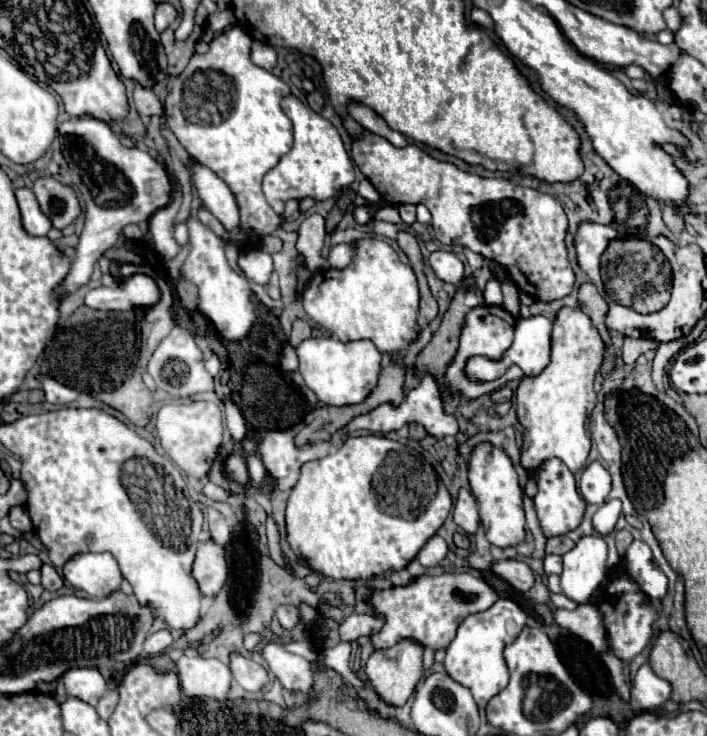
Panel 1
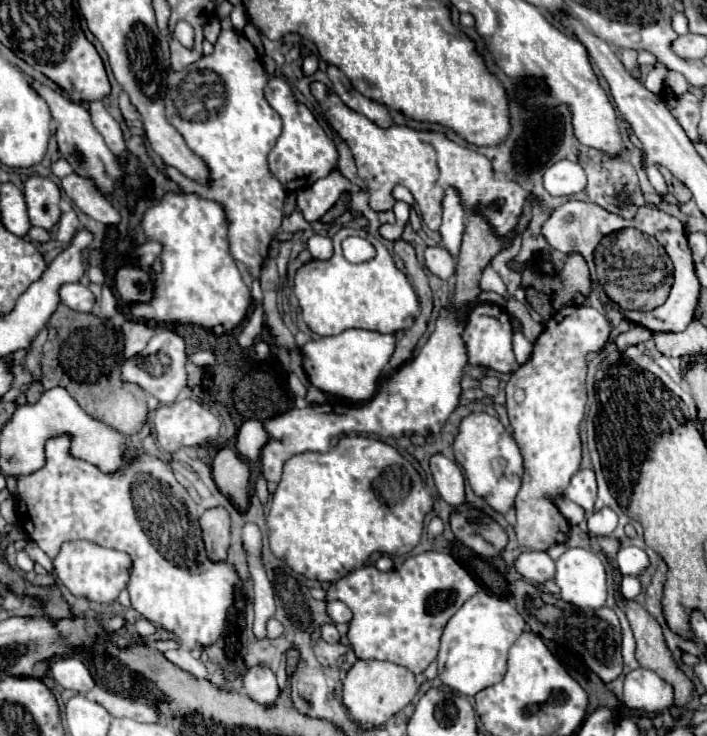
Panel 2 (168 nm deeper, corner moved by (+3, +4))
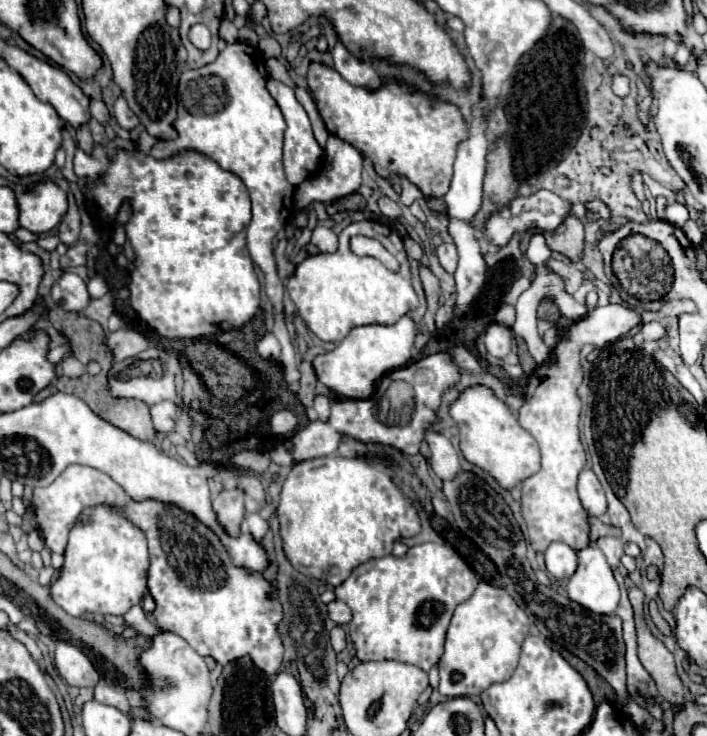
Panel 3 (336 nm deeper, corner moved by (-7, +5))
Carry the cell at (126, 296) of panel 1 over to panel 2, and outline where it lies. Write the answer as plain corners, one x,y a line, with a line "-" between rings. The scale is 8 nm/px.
64,283
58,289
58,295
60,295
60,303
70,307
72,311
92,311
96,303
92,291
80,283

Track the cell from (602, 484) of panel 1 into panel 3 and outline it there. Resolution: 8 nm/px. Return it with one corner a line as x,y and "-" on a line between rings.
582,470
578,478
578,496
590,516
602,516
606,512
604,490
592,470

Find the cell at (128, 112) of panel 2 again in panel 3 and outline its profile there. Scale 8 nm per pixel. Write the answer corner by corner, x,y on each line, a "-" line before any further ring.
120,96
120,98
116,100
116,104
114,104
114,118
116,118
118,124
120,124
122,128
126,128
126,130
132,130
132,128
136,128
136,126
140,124
140,118
128,108
128,102
126,102
124,96

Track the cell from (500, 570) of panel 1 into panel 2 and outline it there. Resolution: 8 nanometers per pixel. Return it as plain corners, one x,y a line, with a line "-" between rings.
526,551
526,553
522,553
518,557
518,561
514,563
514,569
524,579
528,579
532,583
544,583
544,581
548,581
548,579
554,577
556,563
544,551

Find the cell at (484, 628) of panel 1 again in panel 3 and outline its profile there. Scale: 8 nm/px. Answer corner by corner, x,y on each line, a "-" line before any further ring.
480,582
472,598
454,610
446,650
438,662
440,670
440,694
448,698
482,694
490,684
506,682
520,658
520,646
530,630
530,618
520,610
514,598
486,582

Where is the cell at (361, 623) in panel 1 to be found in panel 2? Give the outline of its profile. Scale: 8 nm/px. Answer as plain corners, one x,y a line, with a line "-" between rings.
328,601
326,613
330,615
330,619
332,619
334,623
348,623
350,617
352,617
350,609
348,609
342,601

